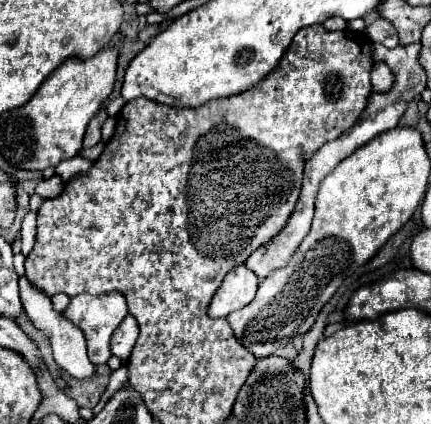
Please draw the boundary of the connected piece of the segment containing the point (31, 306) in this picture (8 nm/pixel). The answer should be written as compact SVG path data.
M25 277L19 279L19 287L21 287L21 301L23 301L23 309L27 311L29 319L33 321L33 325L41 331L47 333L47 337L51 339L51 347L53 347L53 357L55 357L55 363L65 369L71 377L95 377L95 365L89 361L87 357L87 347L85 347L85 337L83 333L73 325L69 323L61 313L57 313L53 307L51 307L51 299L47 295L43 295L41 291L37 291L35 287L31 287L27 283Z

